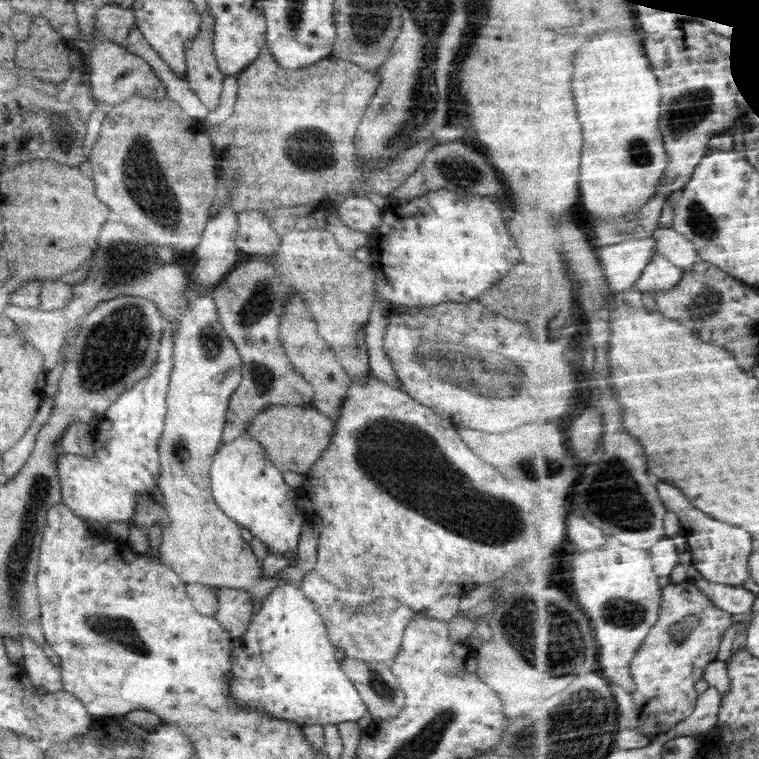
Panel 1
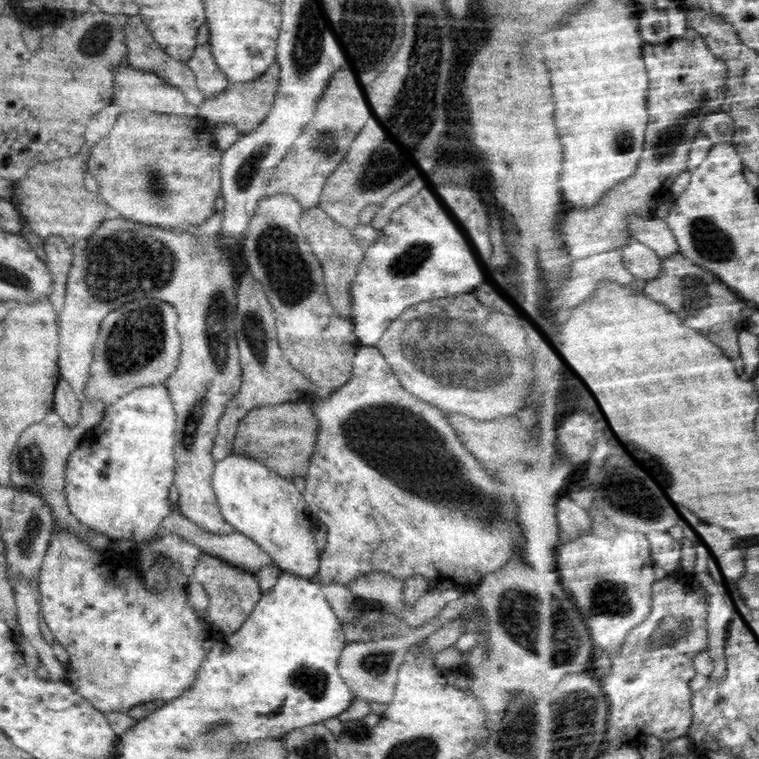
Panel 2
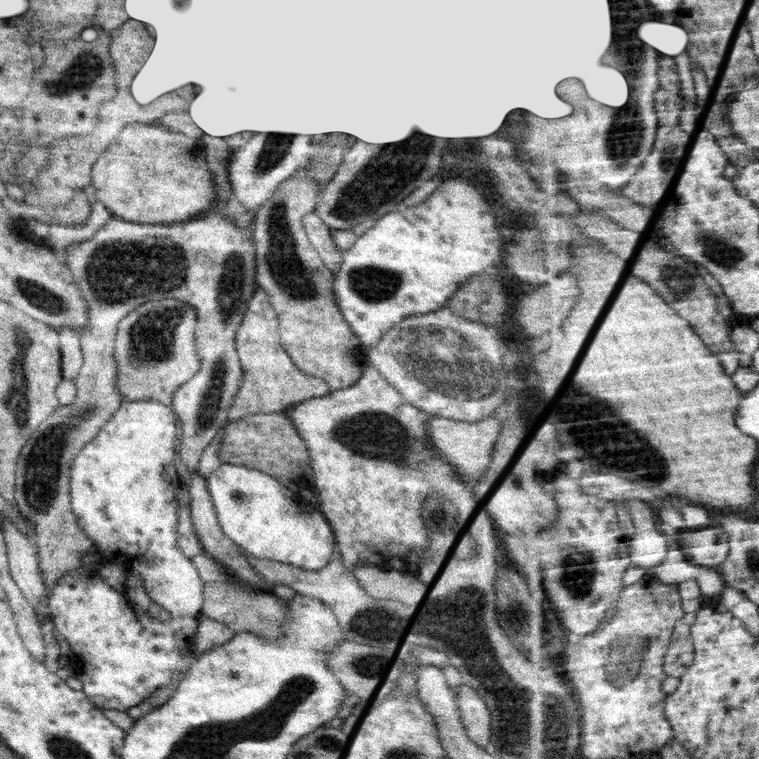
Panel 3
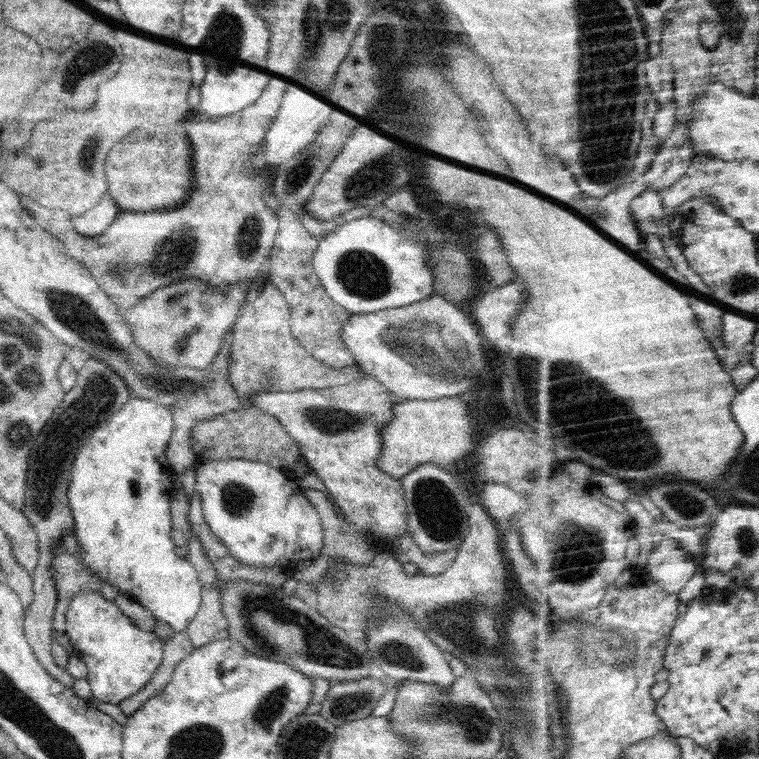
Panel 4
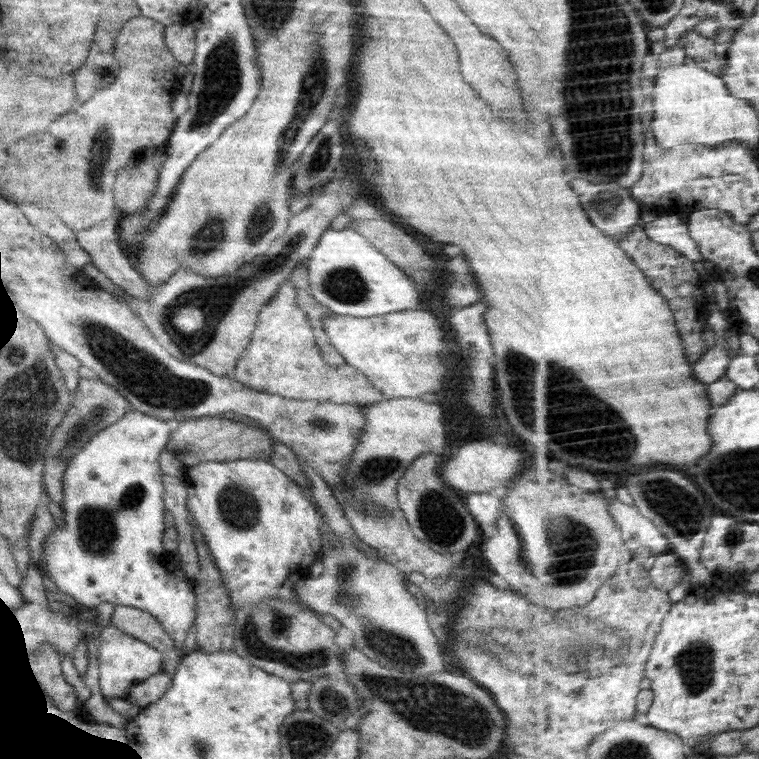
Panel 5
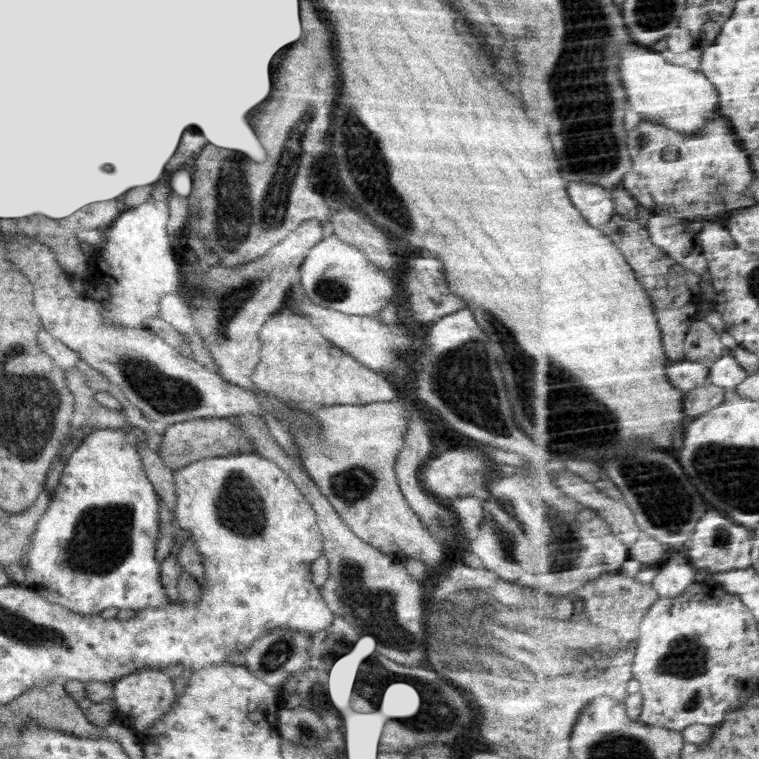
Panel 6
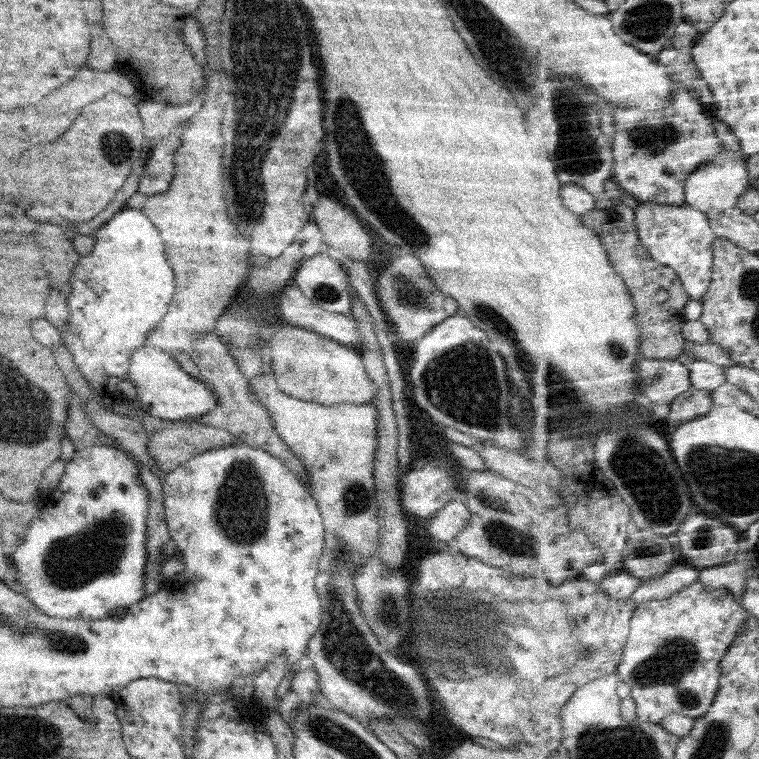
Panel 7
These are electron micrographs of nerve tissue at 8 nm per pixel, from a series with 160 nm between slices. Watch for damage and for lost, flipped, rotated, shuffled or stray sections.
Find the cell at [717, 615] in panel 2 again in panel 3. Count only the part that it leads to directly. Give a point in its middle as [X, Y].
[681, 657]

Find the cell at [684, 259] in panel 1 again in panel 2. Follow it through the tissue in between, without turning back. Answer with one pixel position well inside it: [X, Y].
[657, 231]

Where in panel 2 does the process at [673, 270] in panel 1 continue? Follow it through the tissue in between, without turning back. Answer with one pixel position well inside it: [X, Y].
[647, 264]

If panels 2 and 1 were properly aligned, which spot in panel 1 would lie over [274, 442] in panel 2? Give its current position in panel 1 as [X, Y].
[271, 444]

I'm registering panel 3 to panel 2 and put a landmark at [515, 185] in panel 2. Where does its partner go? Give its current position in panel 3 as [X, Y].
[532, 183]

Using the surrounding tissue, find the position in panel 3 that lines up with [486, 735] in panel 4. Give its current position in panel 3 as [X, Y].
[482, 735]

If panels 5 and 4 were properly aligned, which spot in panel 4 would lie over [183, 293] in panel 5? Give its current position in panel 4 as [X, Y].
[186, 287]

